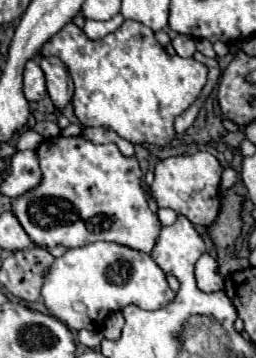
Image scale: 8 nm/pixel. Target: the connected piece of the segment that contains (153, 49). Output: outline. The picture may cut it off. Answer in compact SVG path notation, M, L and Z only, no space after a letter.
M125 21L117 31L109 33L99 41L87 39L79 27L67 23L65 29L61 29L43 45L41 55L55 55L69 67L69 73L75 83L73 109L77 119L85 127L101 125L117 131L123 139L141 145L143 143L167 145L175 137L173 129L175 117L193 105L193 101L201 95L201 89L207 83L207 67L203 63L195 59L181 59L179 55L169 55L159 45L153 31L137 21Z

